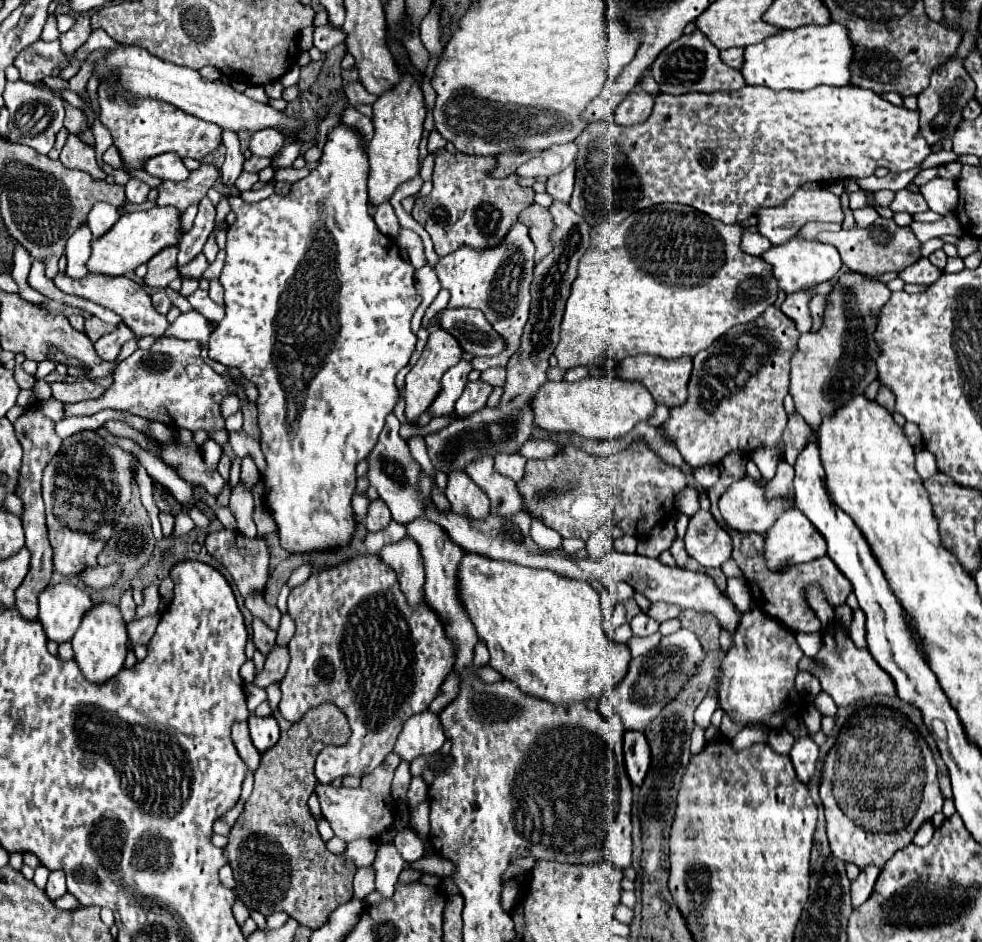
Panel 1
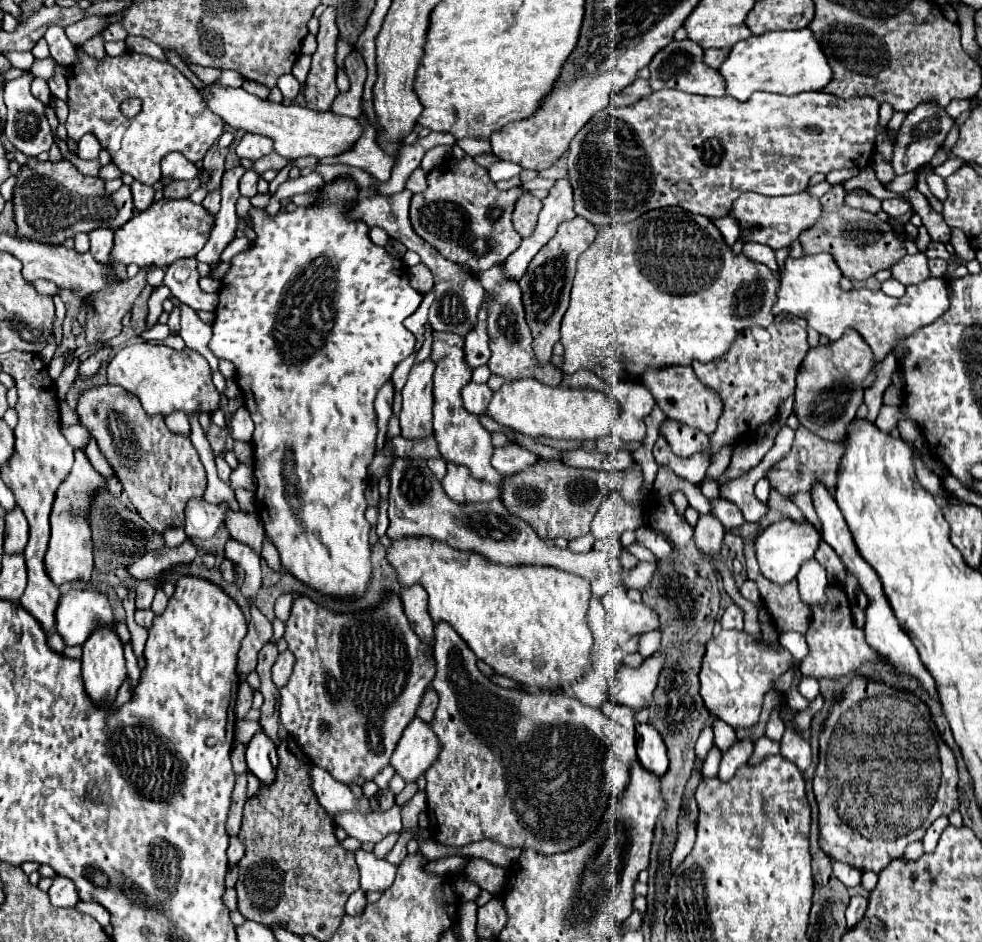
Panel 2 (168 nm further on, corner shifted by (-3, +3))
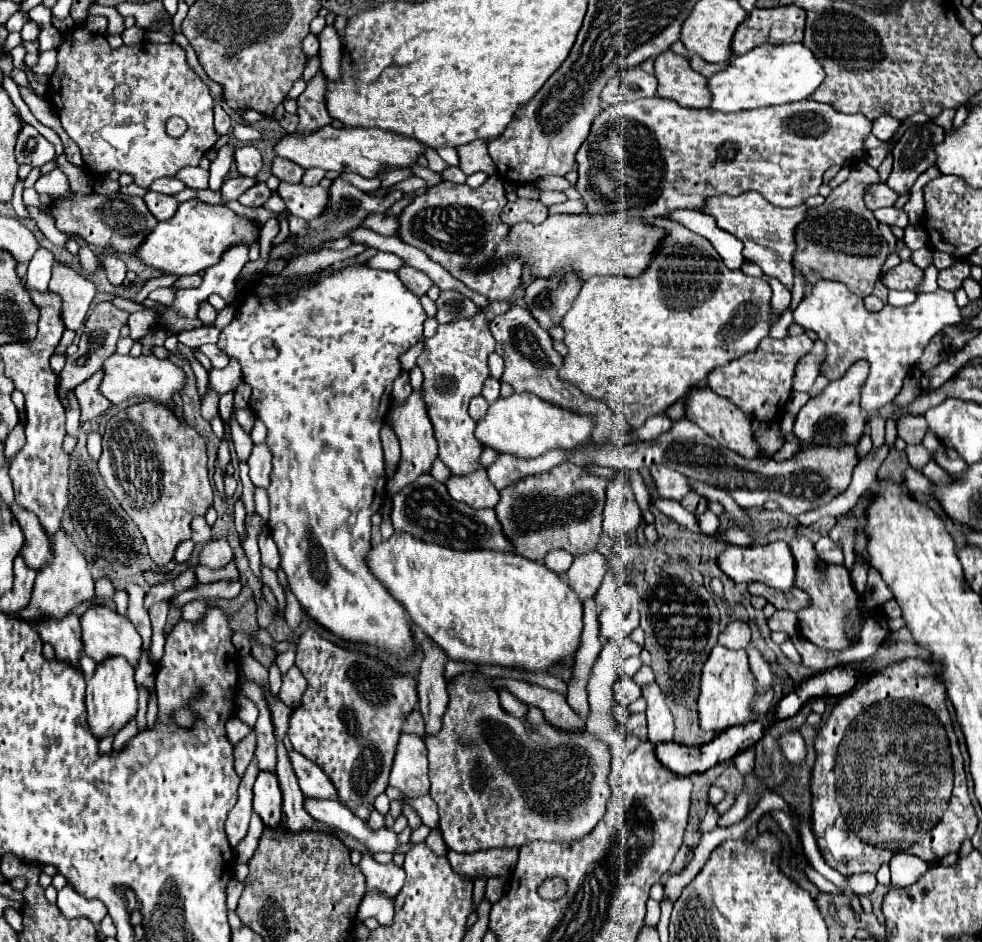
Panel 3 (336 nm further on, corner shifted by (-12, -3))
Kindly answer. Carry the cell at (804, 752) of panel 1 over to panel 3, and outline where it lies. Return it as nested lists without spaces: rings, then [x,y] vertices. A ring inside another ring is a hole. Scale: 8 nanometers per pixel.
[[[790,731],[790,733],[784,733],[780,739],[778,739],[778,745],[780,745],[780,751],[782,755],[788,759],[788,761],[802,761],[806,757],[806,747],[804,747],[804,739],[800,735],[800,731]]]

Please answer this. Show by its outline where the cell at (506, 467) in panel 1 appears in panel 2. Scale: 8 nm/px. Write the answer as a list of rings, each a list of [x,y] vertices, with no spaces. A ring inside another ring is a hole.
[[[507,445],[507,447],[495,449],[493,459],[491,459],[491,465],[501,475],[507,477],[507,475],[515,475],[515,473],[527,469],[535,461],[537,461],[537,455],[533,455],[525,447],[521,447],[521,445]]]

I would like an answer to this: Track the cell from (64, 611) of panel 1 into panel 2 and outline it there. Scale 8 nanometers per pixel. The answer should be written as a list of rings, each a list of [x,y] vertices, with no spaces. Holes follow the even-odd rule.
[[[69,589],[55,609],[55,629],[65,645],[83,645],[101,623],[113,623],[109,601],[91,589]]]

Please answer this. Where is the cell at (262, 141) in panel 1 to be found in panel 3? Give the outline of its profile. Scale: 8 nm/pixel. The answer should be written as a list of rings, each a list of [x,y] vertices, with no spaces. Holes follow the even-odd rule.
[[[252,145],[236,149],[234,159],[236,159],[236,169],[238,169],[240,177],[256,177],[256,173],[262,169],[260,151]]]

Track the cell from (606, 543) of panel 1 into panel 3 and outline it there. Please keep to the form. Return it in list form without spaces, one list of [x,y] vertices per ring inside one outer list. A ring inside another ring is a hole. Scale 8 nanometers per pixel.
[[[618,471],[616,477],[610,479],[606,489],[606,505],[604,505],[604,533],[616,539],[622,533],[630,533],[640,523],[642,511],[634,499],[630,487],[628,471]]]

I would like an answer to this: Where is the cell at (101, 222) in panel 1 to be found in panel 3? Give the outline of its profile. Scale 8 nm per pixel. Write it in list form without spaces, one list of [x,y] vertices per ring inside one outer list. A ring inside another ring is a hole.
[[[106,249],[104,251],[106,259],[104,259],[104,265],[106,265],[106,275],[108,275],[108,281],[112,285],[120,285],[126,277],[126,265],[124,261],[112,251],[112,249]]]

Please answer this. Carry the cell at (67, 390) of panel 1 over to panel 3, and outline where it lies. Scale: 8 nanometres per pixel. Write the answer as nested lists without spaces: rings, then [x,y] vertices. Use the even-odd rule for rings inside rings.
[[[144,401],[126,407],[106,423],[106,431],[102,437],[102,457],[98,461],[98,467],[106,487],[114,493],[122,509],[138,525],[144,543],[148,547],[148,555],[160,567],[174,559],[174,551],[178,543],[192,537],[190,521],[196,515],[206,515],[206,511],[212,507],[214,491],[208,481],[204,439],[192,427],[180,423],[178,417],[160,403]]]

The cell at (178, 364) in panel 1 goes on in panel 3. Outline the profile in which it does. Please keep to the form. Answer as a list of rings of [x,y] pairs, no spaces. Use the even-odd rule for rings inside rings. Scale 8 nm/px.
[[[112,353],[104,361],[102,371],[104,371],[104,377],[102,377],[102,383],[100,383],[100,391],[112,405],[124,403],[126,399],[132,399],[132,397],[152,397],[156,401],[166,403],[184,385],[182,369],[178,365],[174,365],[172,361],[168,361],[168,359],[158,359],[154,355],[130,357],[130,355]]]

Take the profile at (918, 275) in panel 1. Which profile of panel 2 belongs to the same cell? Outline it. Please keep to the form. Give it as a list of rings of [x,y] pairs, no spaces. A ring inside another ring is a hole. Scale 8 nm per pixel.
[[[917,253],[917,255],[907,255],[907,257],[903,257],[899,263],[895,263],[895,265],[891,267],[891,273],[893,273],[893,279],[901,281],[903,285],[921,283],[921,281],[925,281],[927,277],[931,277],[925,253]]]

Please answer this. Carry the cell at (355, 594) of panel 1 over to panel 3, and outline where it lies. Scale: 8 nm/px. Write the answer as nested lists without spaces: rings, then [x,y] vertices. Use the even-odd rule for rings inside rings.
[[[306,631],[296,645],[296,667],[308,681],[308,689],[302,697],[302,705],[290,715],[288,739],[292,747],[306,759],[314,761],[332,781],[342,801],[354,815],[368,821],[374,799],[386,791],[388,773],[396,753],[396,743],[400,737],[402,723],[406,715],[418,703],[416,683],[412,677],[396,677],[386,665],[364,655],[336,647],[330,641],[318,637],[316,631]]]

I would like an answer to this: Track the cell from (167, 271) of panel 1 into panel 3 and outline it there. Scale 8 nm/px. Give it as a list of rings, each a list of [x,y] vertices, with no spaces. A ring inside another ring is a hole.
[[[98,303],[92,309],[88,319],[84,321],[84,331],[82,331],[80,341],[78,341],[78,351],[74,355],[66,355],[66,365],[58,375],[58,395],[62,397],[62,407],[64,409],[70,407],[68,393],[72,389],[76,389],[76,385],[80,385],[88,377],[92,377],[102,367],[102,361],[116,351],[116,341],[120,337],[122,325],[126,325],[126,321],[128,321],[128,315],[130,315],[128,311],[122,311],[122,309],[114,307],[112,303]]]

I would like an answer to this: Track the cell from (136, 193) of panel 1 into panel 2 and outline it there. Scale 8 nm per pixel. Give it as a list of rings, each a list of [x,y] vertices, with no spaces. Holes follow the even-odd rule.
[[[133,181],[131,183],[131,191],[133,191],[133,203],[139,211],[145,211],[151,203],[153,203],[153,187],[151,185],[145,185],[145,183],[139,183],[139,181]]]

